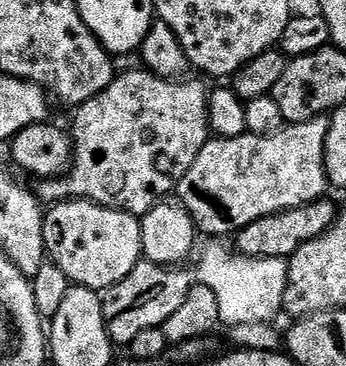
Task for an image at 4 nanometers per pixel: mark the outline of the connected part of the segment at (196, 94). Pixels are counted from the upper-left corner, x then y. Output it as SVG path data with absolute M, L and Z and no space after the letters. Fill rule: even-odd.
M143 68L136 69L132 72L121 72L94 99L90 99L85 105L79 106L75 110L76 118L72 121L70 136L72 138L72 164L67 173L59 177L49 177L39 182L40 186L35 186L34 192L41 202L59 203L61 201L93 201L95 205L101 205L107 209L120 209L124 213L133 215L143 215L148 212L160 201L165 200L180 184L182 175L190 171L196 156L202 151L202 147L210 139L210 122L208 120L208 98L210 96L209 86L204 86L203 80L188 81L185 85L179 85L181 82L176 79L166 77L155 77L152 73L145 71Z

